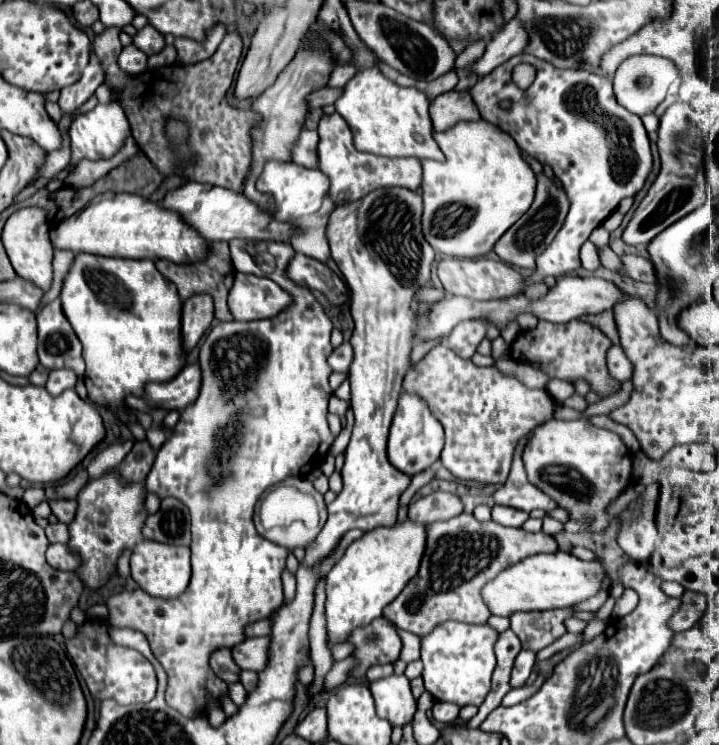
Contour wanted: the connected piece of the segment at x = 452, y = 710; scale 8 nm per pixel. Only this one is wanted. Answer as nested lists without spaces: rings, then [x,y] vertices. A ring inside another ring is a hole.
[[[436,702],[434,708],[434,718],[438,722],[444,722],[444,724],[452,724],[452,722],[458,722],[458,712],[460,712],[460,706],[458,704],[450,704],[450,702]]]

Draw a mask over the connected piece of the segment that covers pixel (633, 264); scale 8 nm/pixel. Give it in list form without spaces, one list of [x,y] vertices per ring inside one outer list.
[[[622,256],[624,262],[624,276],[630,276],[640,282],[656,282],[654,264],[642,256]]]

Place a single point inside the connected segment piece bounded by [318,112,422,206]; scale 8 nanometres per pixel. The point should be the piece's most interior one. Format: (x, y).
(353, 173)

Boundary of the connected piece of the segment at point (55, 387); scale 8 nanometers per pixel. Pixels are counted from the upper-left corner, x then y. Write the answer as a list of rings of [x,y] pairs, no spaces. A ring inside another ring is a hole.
[[[52,370],[50,372],[50,378],[46,382],[46,390],[52,396],[58,396],[64,390],[72,388],[74,384],[76,384],[76,374],[74,372],[70,372],[70,370]]]

